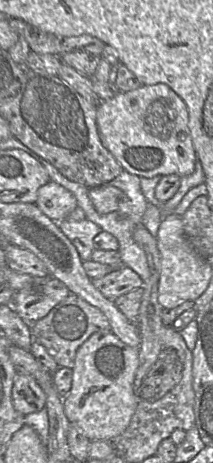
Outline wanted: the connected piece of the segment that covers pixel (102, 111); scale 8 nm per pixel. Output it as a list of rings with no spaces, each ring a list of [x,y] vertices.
[[[162,83],[118,92],[113,98],[101,101],[96,111],[96,125],[102,145],[124,171],[140,178],[170,174],[184,177],[195,171],[197,154],[188,121],[189,113],[183,99]]]

